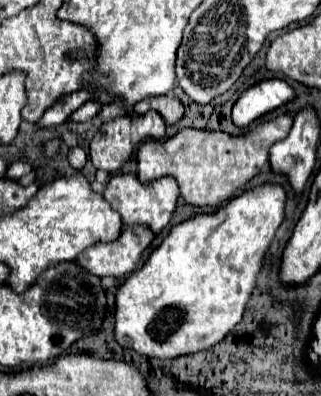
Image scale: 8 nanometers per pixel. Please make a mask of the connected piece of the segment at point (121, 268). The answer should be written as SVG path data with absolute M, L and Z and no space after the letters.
M144 226L124 228L118 240L108 244L94 244L76 260L96 276L126 278L136 270L142 252L150 246L152 240L154 234Z

